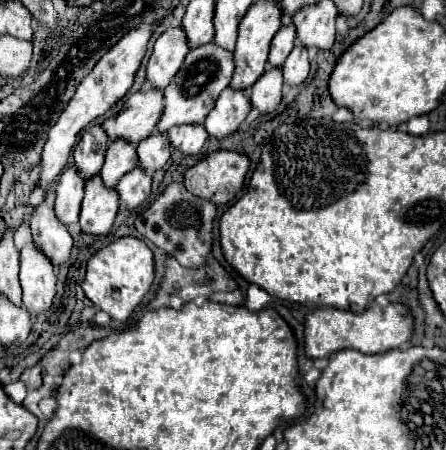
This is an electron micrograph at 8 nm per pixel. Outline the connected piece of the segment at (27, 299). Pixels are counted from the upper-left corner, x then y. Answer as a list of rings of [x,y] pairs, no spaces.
[[[26,244],[20,252],[20,284],[24,292],[22,304],[32,316],[52,308],[56,296],[54,266],[34,248],[34,244]]]

